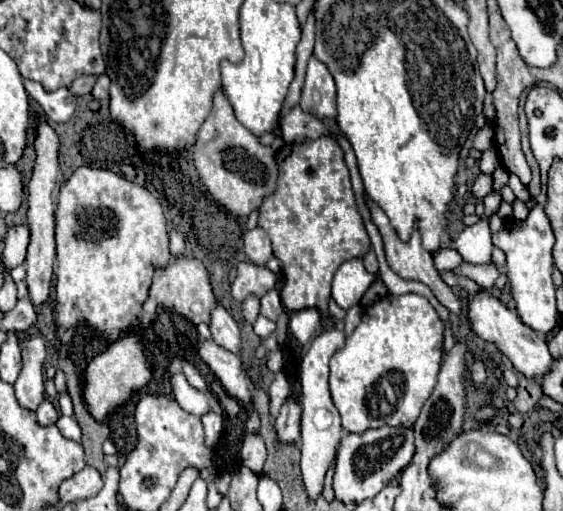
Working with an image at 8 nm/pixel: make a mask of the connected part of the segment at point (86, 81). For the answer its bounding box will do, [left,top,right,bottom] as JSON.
[70,75,96,97]

